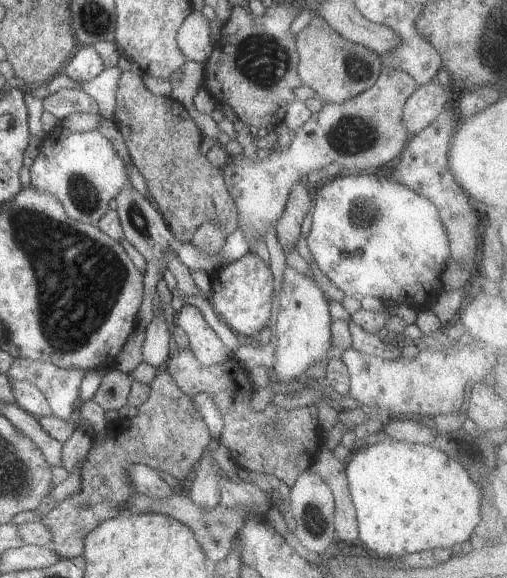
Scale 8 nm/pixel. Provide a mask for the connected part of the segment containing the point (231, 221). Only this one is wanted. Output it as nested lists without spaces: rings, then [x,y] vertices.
[[[137,69],[130,72],[122,71],[120,74],[116,90],[114,124],[124,138],[131,164],[134,164],[148,184],[147,198],[155,204],[172,235],[179,242],[191,243],[194,232],[204,222],[218,224],[222,229],[226,229],[225,236],[227,236],[232,230],[239,228],[239,225],[234,200],[230,197],[224,182],[222,174],[224,169],[214,168],[208,162],[208,158],[200,152],[202,132],[198,124],[184,110],[184,106],[171,97],[152,94],[144,85],[144,78],[144,73]]]

